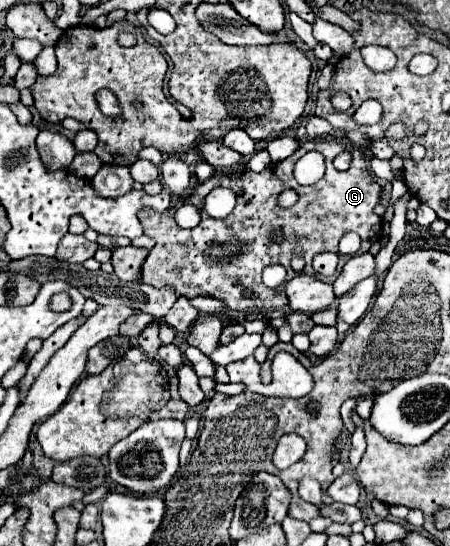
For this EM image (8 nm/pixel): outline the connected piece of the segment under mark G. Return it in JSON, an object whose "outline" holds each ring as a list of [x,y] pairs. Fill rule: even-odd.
{"outline":[[[348,139],[346,141],[306,141],[292,157],[268,165],[264,171],[254,173],[250,167],[242,165],[236,169],[240,173],[238,179],[232,179],[226,171],[216,171],[216,175],[196,187],[196,193],[188,197],[186,203],[192,203],[200,209],[202,221],[194,229],[182,229],[174,221],[174,209],[166,209],[166,213],[158,213],[152,209],[142,209],[138,213],[140,223],[144,225],[144,233],[156,239],[154,249],[150,249],[148,259],[142,267],[142,283],[154,285],[154,287],[174,287],[184,297],[214,297],[224,303],[226,309],[254,313],[254,311],[272,311],[286,307],[286,293],[284,285],[280,289],[268,289],[262,283],[262,269],[270,263],[280,263],[286,267],[286,281],[292,279],[296,273],[290,267],[290,259],[294,255],[300,255],[306,259],[304,273],[322,279],[324,275],[316,273],[312,269],[314,255],[322,251],[334,251],[338,253],[338,241],[344,233],[356,231],[362,239],[362,245],[358,253],[366,253],[374,241],[382,237],[382,217],[374,213],[374,207],[380,203],[382,187],[374,181],[370,173],[370,163],[366,153],[360,147],[354,147]],[[310,149],[316,149],[326,159],[326,175],[314,183],[314,185],[300,185],[292,171],[294,163],[308,153]],[[342,151],[350,151],[354,155],[352,165],[348,171],[338,171],[334,167],[334,157]],[[216,187],[228,187],[236,195],[236,207],[226,219],[212,219],[204,211],[204,197],[216,189]],[[286,189],[292,189],[298,193],[298,201],[294,207],[282,209],[276,201],[278,195]],[[272,231],[282,231],[282,241],[274,243],[270,239]],[[212,243],[244,243],[244,253],[222,261],[214,261],[212,257],[204,255],[204,251]],[[244,291],[252,291],[252,297],[244,297]]]}

